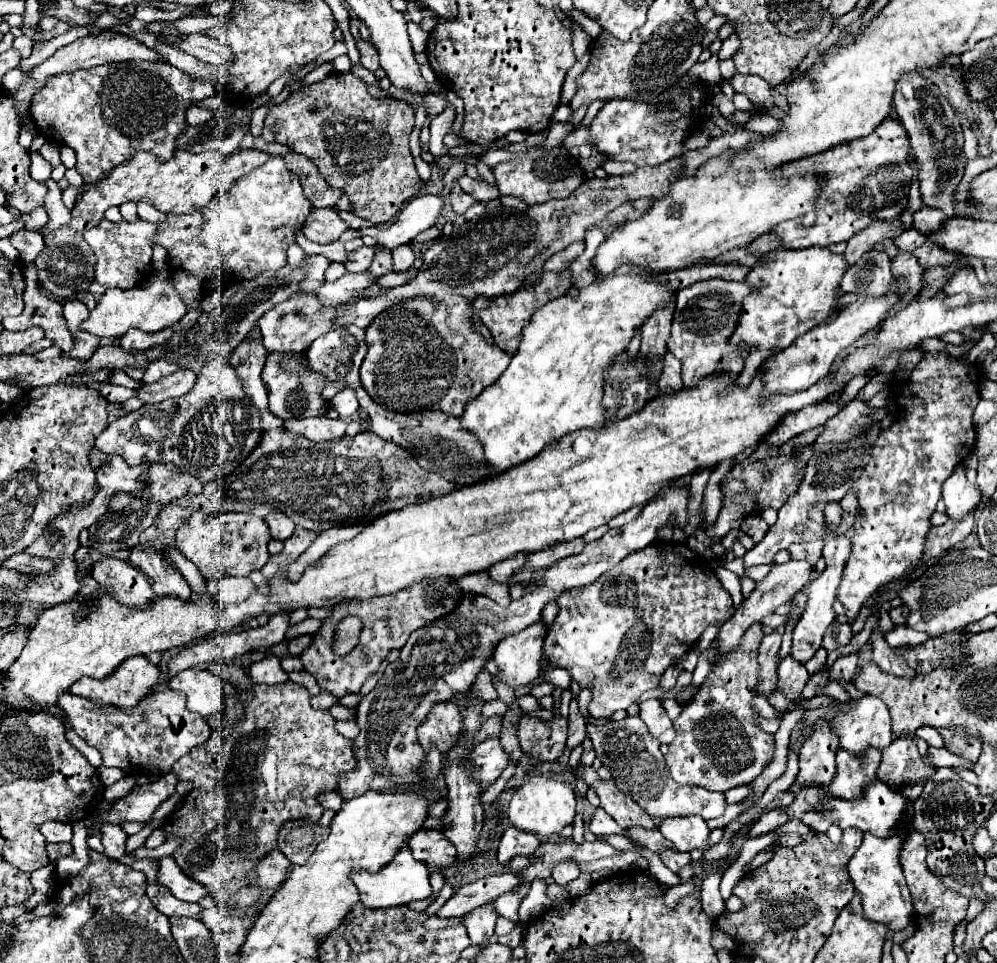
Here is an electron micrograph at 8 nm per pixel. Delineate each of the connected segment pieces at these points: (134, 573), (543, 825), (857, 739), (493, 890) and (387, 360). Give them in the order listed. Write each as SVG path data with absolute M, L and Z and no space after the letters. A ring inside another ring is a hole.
M106 555L92 563L92 577L106 593L114 595L116 601L128 607L142 609L156 597L146 581L146 575L130 561Z
M532 775L528 777L512 795L510 799L510 807L508 807L508 819L516 829L534 833L538 837L550 837L550 835L558 835L566 825L570 825L574 821L576 815L576 795L574 789L564 783L558 781L552 775Z
M864 695L860 699L848 699L844 705L846 705L846 709L838 711L838 715L832 719L834 733L840 735L842 749L846 749L850 753L864 753L868 747L886 749L892 743L890 713L886 709L886 703L880 697Z
M498 873L498 875L488 875L482 877L470 885L464 885L458 889L446 903L444 907L436 913L438 917L462 917L470 913L472 909L490 903L502 893L508 893L518 887L518 875L514 873Z
M462 295L446 297L440 303L434 303L432 297L410 297L408 309L404 307L386 309L386 313L380 313L366 329L366 333L378 333L378 341L370 343L370 351L366 353L366 359L362 363L360 369L362 387L378 405L382 407L388 405L390 411L416 413L434 409L460 417L468 401L472 401L488 385L492 385L504 373L512 359L506 351L498 349L494 343L490 343L476 331L476 325L472 321L474 315L476 311L472 309L472 303Z

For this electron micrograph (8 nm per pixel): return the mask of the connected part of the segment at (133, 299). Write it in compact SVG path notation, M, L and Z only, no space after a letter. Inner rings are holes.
M158 271L148 279L144 287L134 287L128 291L110 289L106 295L102 295L96 309L82 323L82 329L98 337L122 337L132 327L138 327L142 331L160 331L166 327L174 327L186 313L188 305L176 291L174 281L166 275L166 271Z

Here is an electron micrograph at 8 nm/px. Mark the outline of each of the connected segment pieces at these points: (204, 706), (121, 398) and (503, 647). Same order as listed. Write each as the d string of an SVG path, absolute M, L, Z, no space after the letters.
M186 669L170 679L170 689L182 691L188 701L186 707L202 717L216 715L224 709L222 689L214 687L216 677L206 669Z
M112 384L112 400L109 403L124 403L127 399L137 396L140 389L124 388Z
M542 621L514 633L498 643L492 659L496 661L500 673L496 679L510 689L528 685L538 677L540 671L540 651L546 637L546 625Z

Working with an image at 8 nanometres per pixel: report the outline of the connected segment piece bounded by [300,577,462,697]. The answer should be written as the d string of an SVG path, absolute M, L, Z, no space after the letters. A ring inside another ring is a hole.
M438 577L438 579L426 579L422 583L414 583L410 589L402 589L394 595L372 597L370 601L360 601L350 605L338 605L334 609L334 615L324 621L322 629L314 633L312 645L306 651L302 651L300 659L306 671L310 671L318 679L320 687L330 691L332 695L344 697L348 693L358 693L364 681L378 671L382 659L388 655L390 649L400 649L412 631L450 613L456 607L460 595L462 591L456 587L454 579ZM348 615L360 617L364 627L362 627L358 645L348 655L342 657L334 653L334 637L336 637L338 623Z

